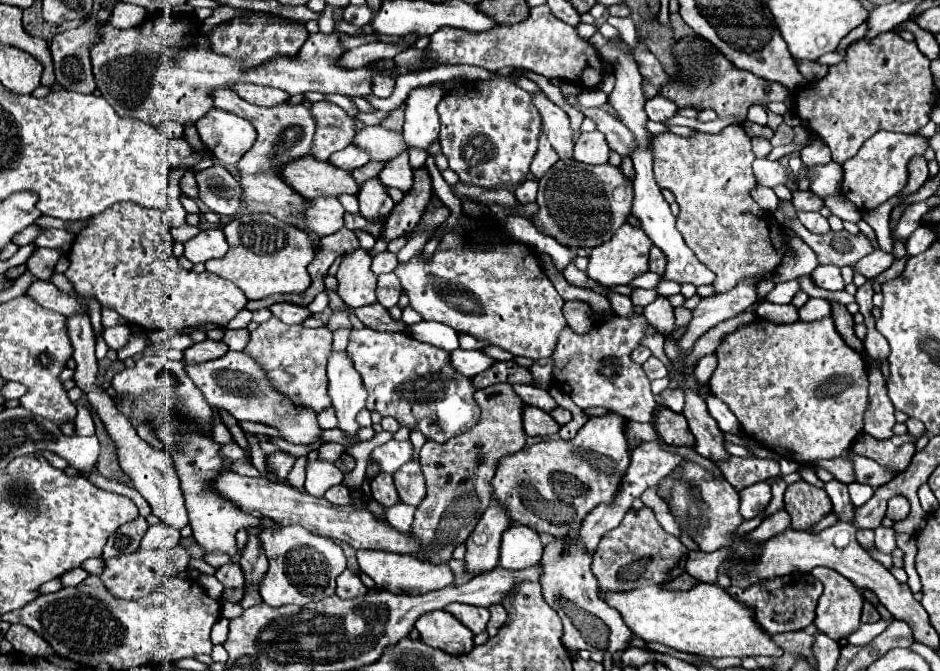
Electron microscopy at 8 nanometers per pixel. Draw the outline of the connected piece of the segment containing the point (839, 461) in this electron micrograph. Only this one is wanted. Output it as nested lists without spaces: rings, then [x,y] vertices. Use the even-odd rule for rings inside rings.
[[[836,457],[836,459],[830,459],[830,461],[824,461],[824,463],[814,463],[812,465],[814,469],[816,467],[824,467],[828,469],[836,479],[840,479],[842,483],[852,483],[856,481],[856,475],[854,475],[854,465],[848,457]]]

